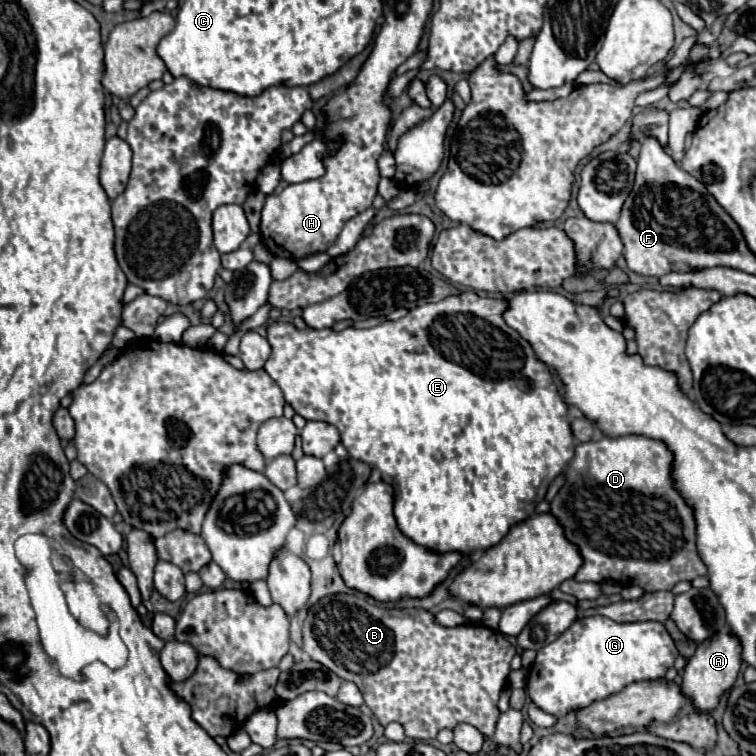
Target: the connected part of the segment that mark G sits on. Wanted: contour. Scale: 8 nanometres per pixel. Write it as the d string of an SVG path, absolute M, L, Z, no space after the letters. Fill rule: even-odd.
M605 616L581 618L581 620L573 622L555 642L543 646L537 652L537 660L535 660L533 668L529 668L529 682L527 682L529 698L543 712L561 718L567 712L587 708L587 706L591 706L591 702L597 702L615 692L621 692L625 686L629 686L633 682L663 678L665 672L673 666L677 656L679 656L679 652L675 648L675 642L661 622L619 624Z

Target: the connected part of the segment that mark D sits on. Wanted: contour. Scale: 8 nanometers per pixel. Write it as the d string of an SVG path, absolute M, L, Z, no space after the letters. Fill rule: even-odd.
M603 436L601 440L591 440L591 442L585 442L585 444L577 444L575 458L571 460L571 464L567 468L567 482L559 490L559 494L551 500L551 514L557 516L559 524L565 528L567 538L573 544L577 544L577 548L581 550L581 556L583 556L583 566L575 574L577 582L605 582L605 580L611 580L611 582L617 582L621 586L641 586L645 592L657 592L657 590L671 590L681 580L691 582L697 576L707 576L707 566L703 564L703 560L697 552L697 546L695 546L695 538L697 538L695 512L685 502L681 492L675 488L671 466L673 466L673 452L667 448L667 444L661 442L661 440L647 438L647 436L615 436L615 438L613 436Z

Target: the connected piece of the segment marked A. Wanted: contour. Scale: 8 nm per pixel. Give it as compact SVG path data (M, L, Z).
M729 632L729 634L715 634L713 638L707 638L697 646L697 652L693 658L689 658L681 682L681 690L691 698L697 710L713 710L721 698L723 692L727 692L741 670L741 642L739 638Z

